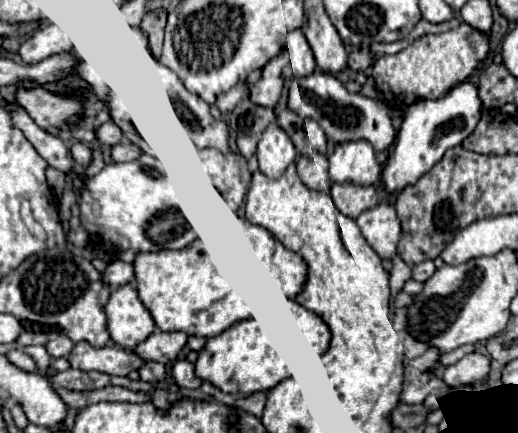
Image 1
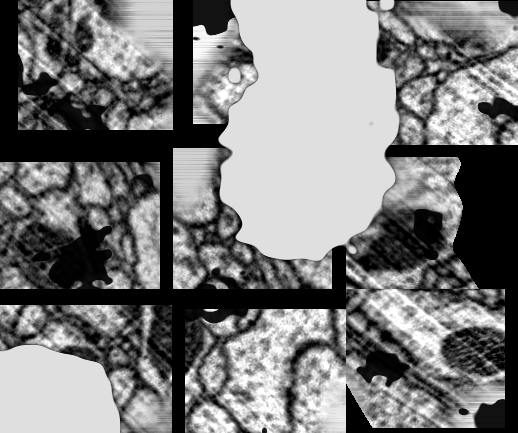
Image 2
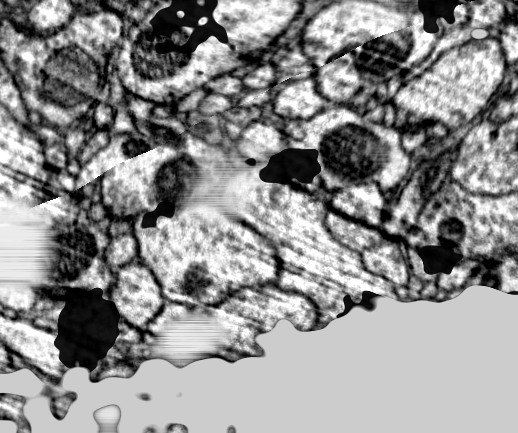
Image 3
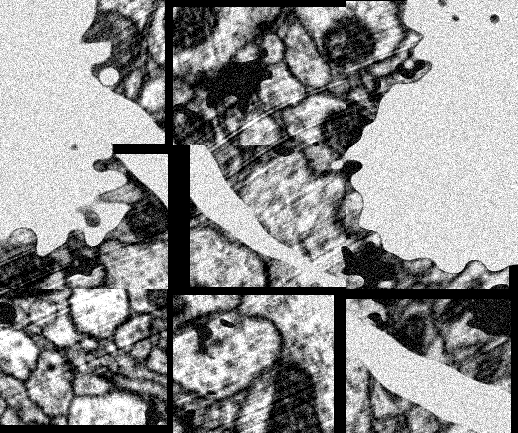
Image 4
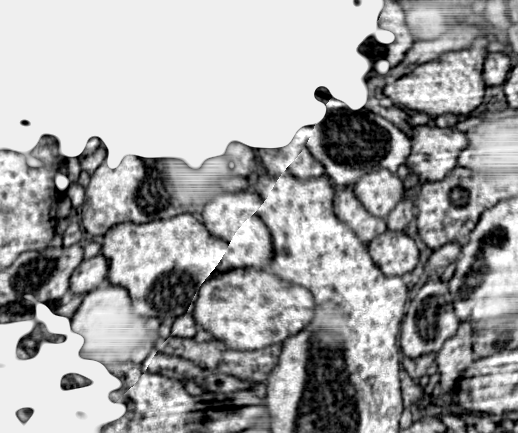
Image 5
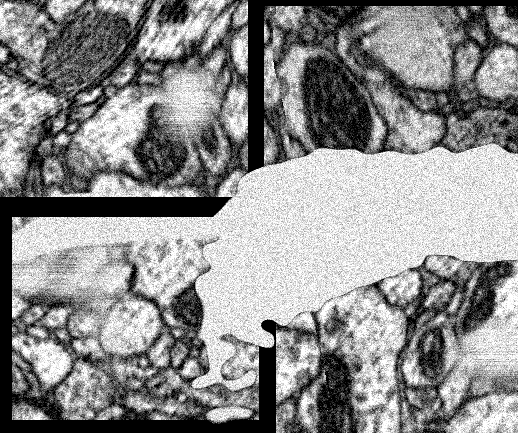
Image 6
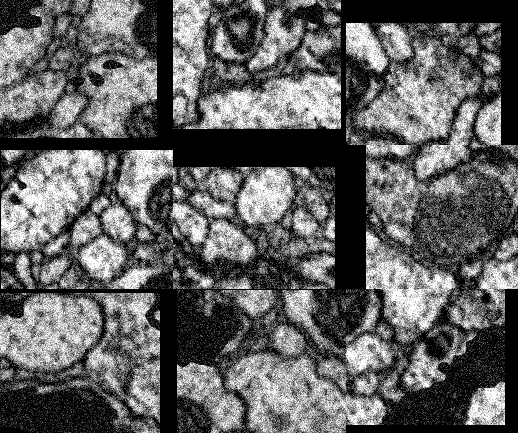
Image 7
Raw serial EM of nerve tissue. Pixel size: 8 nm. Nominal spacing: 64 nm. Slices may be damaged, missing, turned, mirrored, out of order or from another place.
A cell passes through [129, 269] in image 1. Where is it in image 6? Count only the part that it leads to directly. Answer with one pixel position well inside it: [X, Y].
[117, 276]

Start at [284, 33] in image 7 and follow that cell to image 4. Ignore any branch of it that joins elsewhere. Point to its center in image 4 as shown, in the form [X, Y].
[421, 420]

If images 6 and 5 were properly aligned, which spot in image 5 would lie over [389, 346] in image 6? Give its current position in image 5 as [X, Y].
[387, 318]

